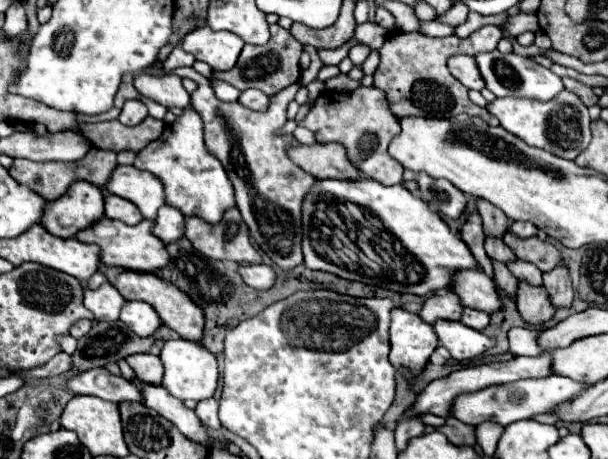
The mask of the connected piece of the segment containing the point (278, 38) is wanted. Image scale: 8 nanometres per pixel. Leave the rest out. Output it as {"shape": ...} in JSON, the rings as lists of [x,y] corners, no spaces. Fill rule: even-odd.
{"shape":[[[278,23],[270,25],[270,33],[272,33],[272,37],[264,47],[244,45],[244,49],[238,57],[238,63],[230,71],[214,71],[214,77],[234,85],[240,91],[260,89],[266,95],[276,95],[280,89],[296,83],[300,79],[302,45],[298,43],[298,39],[292,39],[292,33],[284,27],[280,27]]]}

